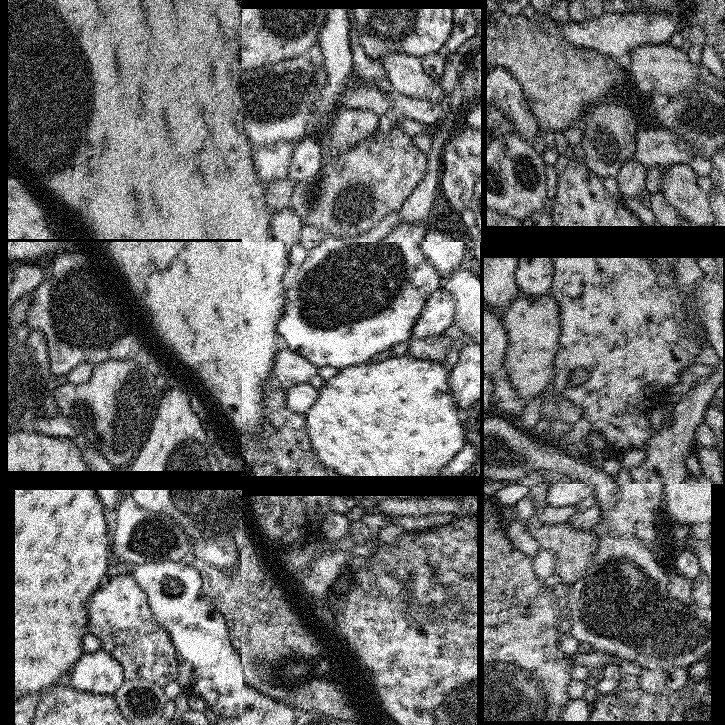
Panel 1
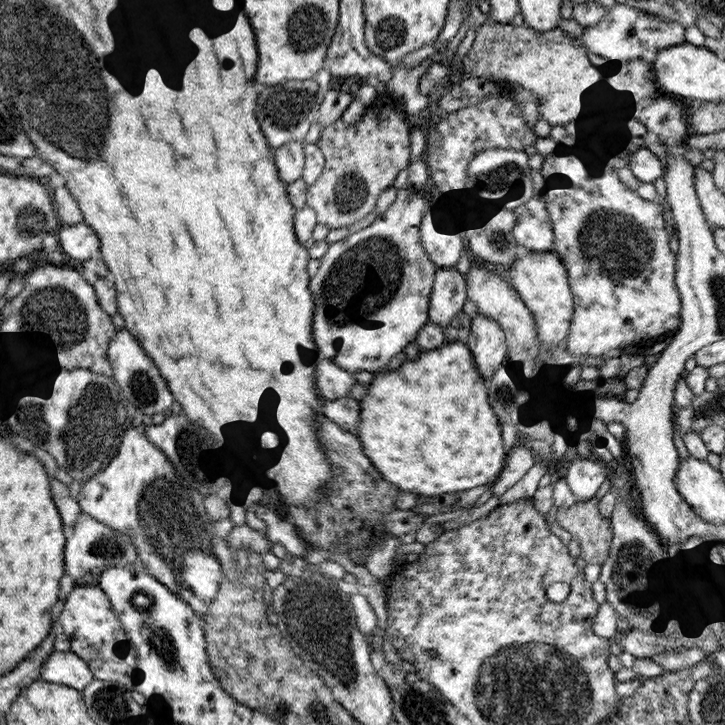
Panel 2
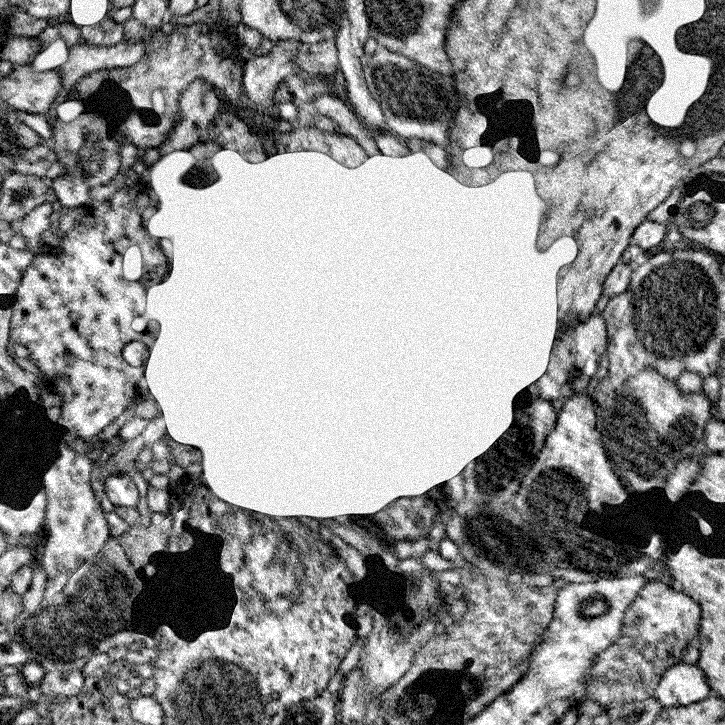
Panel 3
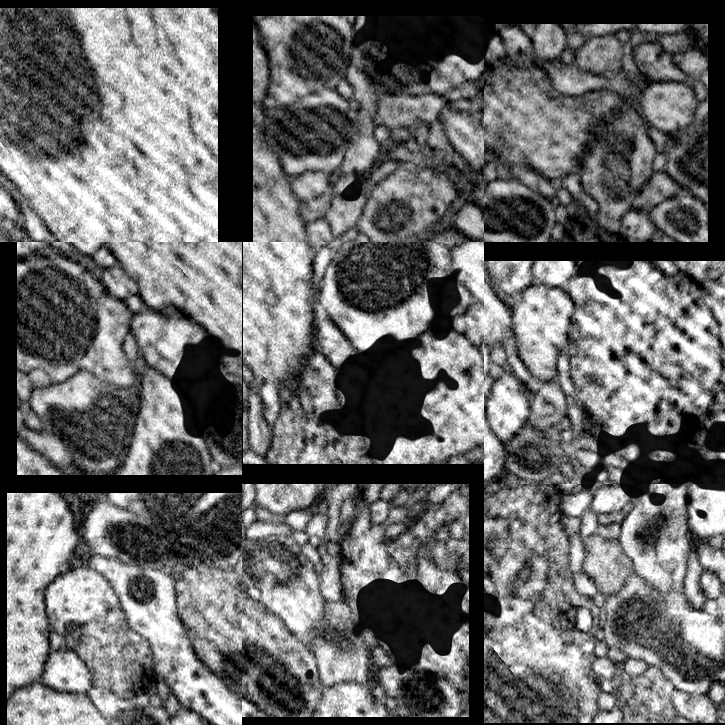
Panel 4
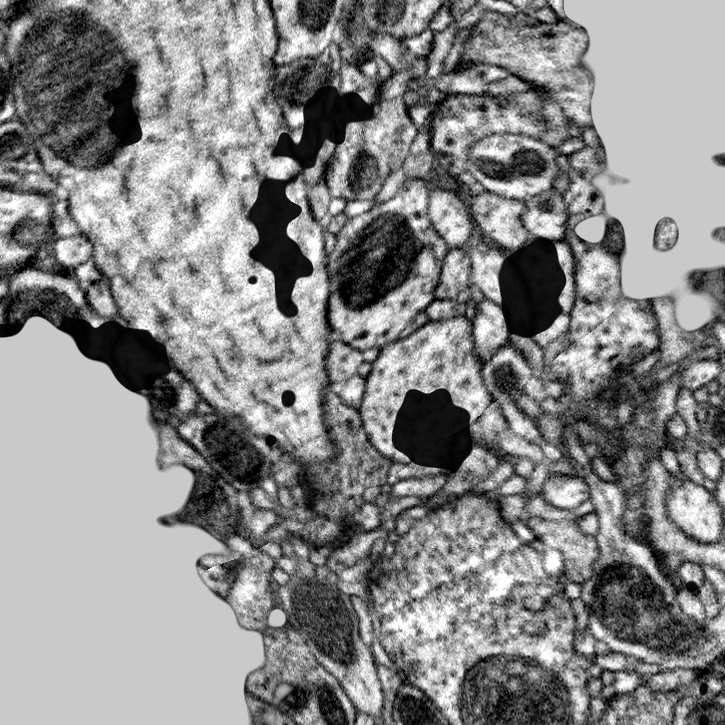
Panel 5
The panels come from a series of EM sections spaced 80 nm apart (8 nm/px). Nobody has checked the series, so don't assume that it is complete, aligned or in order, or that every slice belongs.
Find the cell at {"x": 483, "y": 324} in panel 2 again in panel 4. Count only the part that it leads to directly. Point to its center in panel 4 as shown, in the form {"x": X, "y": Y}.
{"x": 507, "y": 408}

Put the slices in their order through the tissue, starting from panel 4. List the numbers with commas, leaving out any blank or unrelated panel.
4, 3, 1, 5, 2

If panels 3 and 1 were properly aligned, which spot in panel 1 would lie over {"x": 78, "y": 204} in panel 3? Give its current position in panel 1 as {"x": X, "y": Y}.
{"x": 626, "y": 197}

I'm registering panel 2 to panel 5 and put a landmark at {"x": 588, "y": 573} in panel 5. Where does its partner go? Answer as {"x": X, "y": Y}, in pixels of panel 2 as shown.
{"x": 605, "y": 555}

